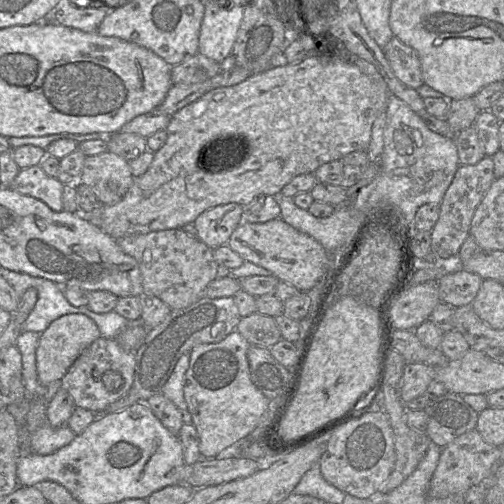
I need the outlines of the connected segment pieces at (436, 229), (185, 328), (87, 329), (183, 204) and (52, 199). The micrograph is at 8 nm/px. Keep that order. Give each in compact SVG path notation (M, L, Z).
M485 156L474 165L459 165L439 206L439 218L431 230L431 251L434 257L456 260L461 245L469 235L473 214L494 180L492 156Z
M202 297L195 303L170 312L167 318L154 328L148 329L145 339L135 353L135 372L131 389L138 395L138 402L146 402L151 396L161 393L163 385L170 377L179 358L201 344L217 343L236 329L240 320L238 309L233 297L206 298Z
M80 313L65 314L54 320L40 334L36 348L36 368L42 385L61 380L80 353L93 341L101 337L95 322Z
M339 50L315 51L298 64L274 67L258 74L252 74L246 80L234 86L218 87L210 90L171 116L170 122L165 129L167 133L166 142L154 153L154 159L147 171L133 179L133 183L124 198L113 205L100 204L93 211L85 214L85 218L113 239L133 234L146 234L153 231L182 228L186 224L193 223L205 210L229 203L247 207L259 196L275 196L279 194L286 184L300 174L314 173L322 164L341 159L349 152L367 150L371 140L372 124L379 113L379 96L377 101L376 85L367 75L360 71L353 63L353 60L347 60L348 58L349 55Z
M40 165L21 169L9 188L44 202L55 212L63 211L63 186L57 178L48 176Z

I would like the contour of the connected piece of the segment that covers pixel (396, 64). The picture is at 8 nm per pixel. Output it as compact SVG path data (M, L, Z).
M393 36L383 48L383 52L394 74L401 82L413 89L424 84L421 62L412 47Z

